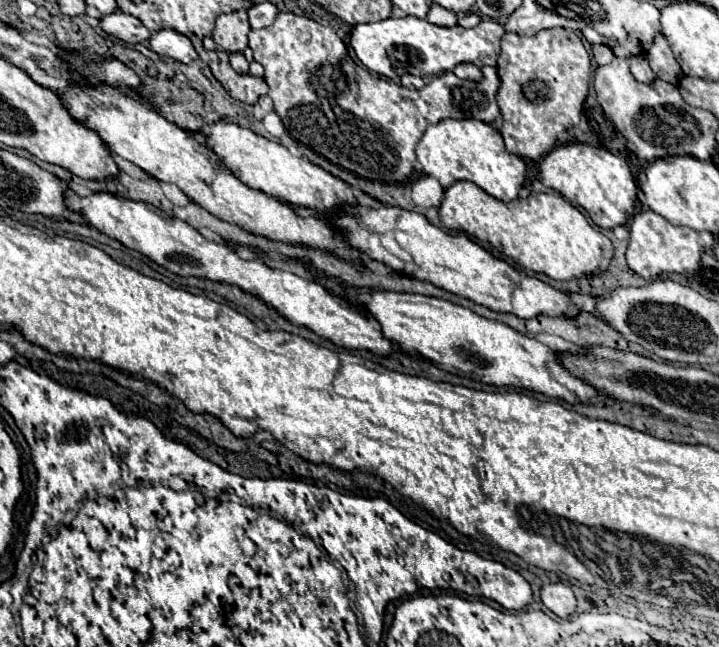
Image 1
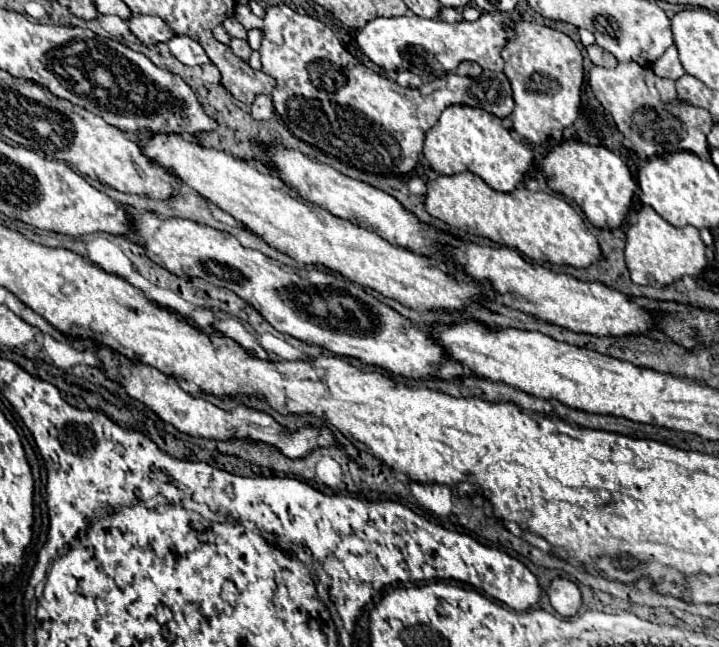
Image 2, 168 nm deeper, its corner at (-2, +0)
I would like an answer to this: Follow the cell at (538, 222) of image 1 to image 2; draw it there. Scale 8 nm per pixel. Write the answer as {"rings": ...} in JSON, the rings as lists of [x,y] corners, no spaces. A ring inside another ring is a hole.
{"rings":[[[462,171],[428,179],[424,207],[432,217],[442,219],[452,227],[488,237],[490,241],[516,249],[540,263],[588,267],[600,257],[598,241],[588,231],[584,219],[562,197],[544,191],[534,193],[528,189],[514,189],[512,193],[498,193],[478,175]]]}

